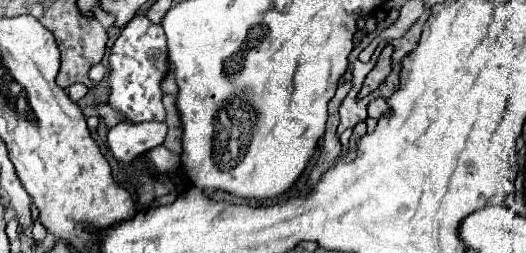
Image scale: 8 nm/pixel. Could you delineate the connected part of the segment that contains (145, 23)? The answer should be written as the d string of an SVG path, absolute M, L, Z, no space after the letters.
M134 17L118 37L110 53L110 105L118 109L128 123L142 121L164 121L166 113L162 107L162 89L160 81L168 71L168 49L166 35L160 25L150 23L148 17Z

